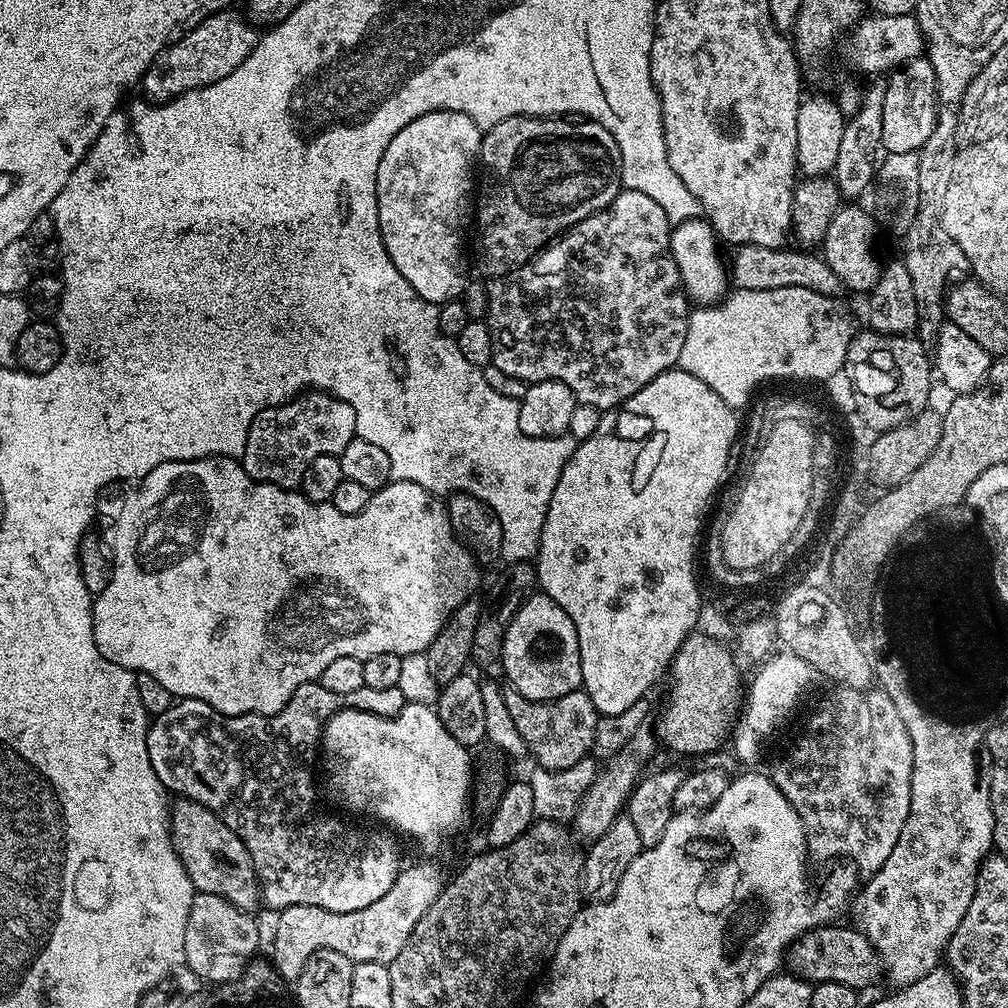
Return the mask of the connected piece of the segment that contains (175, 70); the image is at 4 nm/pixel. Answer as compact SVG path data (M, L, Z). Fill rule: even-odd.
M231 10L216 12L207 16L201 24L194 26L190 34L186 34L178 42L164 48L150 62L144 71L142 81L143 95L152 102L173 100L190 90L200 90L226 78L226 74L234 74L242 62L254 50L258 39L258 32L249 24L243 15Z

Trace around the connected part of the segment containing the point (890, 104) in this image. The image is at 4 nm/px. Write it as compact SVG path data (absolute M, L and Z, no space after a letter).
M927 58L912 59L887 77L886 102L882 102L882 148L885 153L919 152L936 125L938 93L936 75Z

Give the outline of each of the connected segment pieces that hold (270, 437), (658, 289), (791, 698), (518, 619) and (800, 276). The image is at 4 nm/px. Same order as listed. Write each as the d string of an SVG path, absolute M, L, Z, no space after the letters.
M308 390L297 396L295 400L289 400L287 404L267 408L257 414L248 431L242 463L246 474L250 474L250 478L256 483L273 484L279 488L296 490L302 482L302 474L306 474L306 466L310 466L314 458L339 456L355 436L356 415L349 404L342 402L337 396L331 396L328 392Z
M624 188L601 211L587 216L582 222L578 222L552 241L547 248L536 253L527 264L508 273L507 276L495 277L488 284L488 314L486 323L492 332L492 363L498 370L503 370L513 378L522 378L527 384L537 384L547 380L557 380L576 395L577 404L594 406L601 410L615 410L626 403L631 396L638 394L642 386L654 382L658 374L669 371L680 363L682 346L686 342L686 326L688 325L688 313L690 300L680 287L682 281L680 271L674 262L670 251L672 246L673 225L666 218L666 210L649 198L646 194L638 194L638 190Z
M787 650L778 652L769 655L768 659L755 669L756 677L749 688L747 685L746 695L742 700L742 711L732 729L730 752L740 764L744 763L744 766L755 765L752 763L759 758L760 751L764 748L764 739L775 728L780 728L787 722L788 715L795 710L796 703L800 700L800 695L814 679L812 668L802 658Z
M543 594L529 595L513 616L504 635L499 663L504 664L507 683L531 700L557 700L582 688L582 664L578 638L570 614Z
M753 244L733 247L731 249L732 264L730 260L730 280L732 276L733 282L736 283L735 287L739 290L778 290L786 286L802 286L809 292L816 292L822 297L835 297L836 291L841 291L842 285L838 274L834 274L834 270L830 270L823 255L791 247L767 248Z

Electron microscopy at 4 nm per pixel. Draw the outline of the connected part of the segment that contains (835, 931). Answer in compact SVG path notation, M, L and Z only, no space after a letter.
M842 924L824 925L801 937L788 949L786 964L795 975L811 984L838 982L840 985L863 990L882 976L882 965L872 944L863 932L855 927L844 928Z

